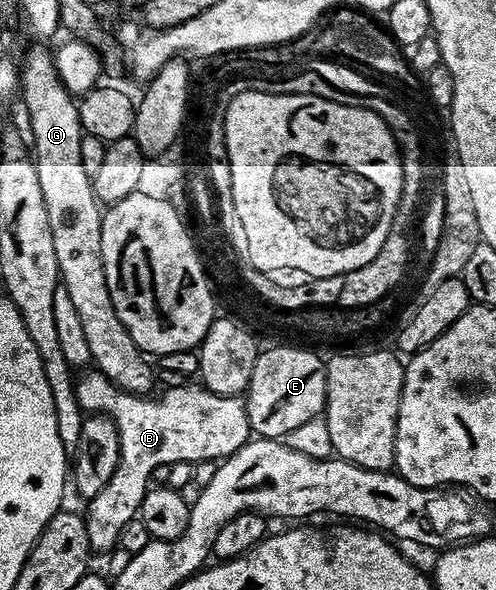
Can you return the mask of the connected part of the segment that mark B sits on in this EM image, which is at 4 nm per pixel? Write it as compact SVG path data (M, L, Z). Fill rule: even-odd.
M99 371L84 373L75 378L76 399L80 408L88 415L103 415L108 417L116 425L118 431L118 443L120 444L120 462L106 487L98 491L98 495L87 498L88 510L83 510L82 516L86 523L86 535L88 536L88 548L100 553L108 553L119 546L120 536L124 525L137 520L140 512L140 504L146 492L148 480L152 472L159 465L176 465L179 461L214 461L230 456L238 447L242 447L250 440L248 428L248 407L243 396L223 397L214 391L204 388L199 383L189 383L182 387L168 387L161 397L157 395L137 395L119 389L106 375Z

